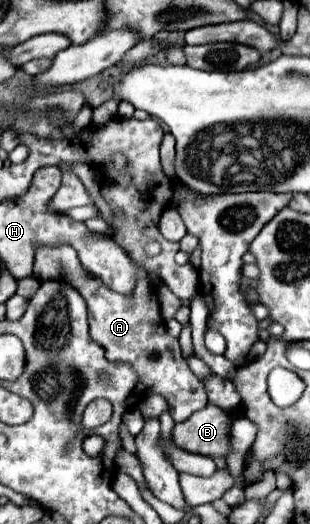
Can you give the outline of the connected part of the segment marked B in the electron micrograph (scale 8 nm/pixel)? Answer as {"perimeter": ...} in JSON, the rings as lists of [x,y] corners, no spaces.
{"perimeter":[[[208,404],[194,412],[186,422],[174,426],[174,442],[188,452],[204,456],[222,456],[230,452],[230,416],[226,410]]]}

